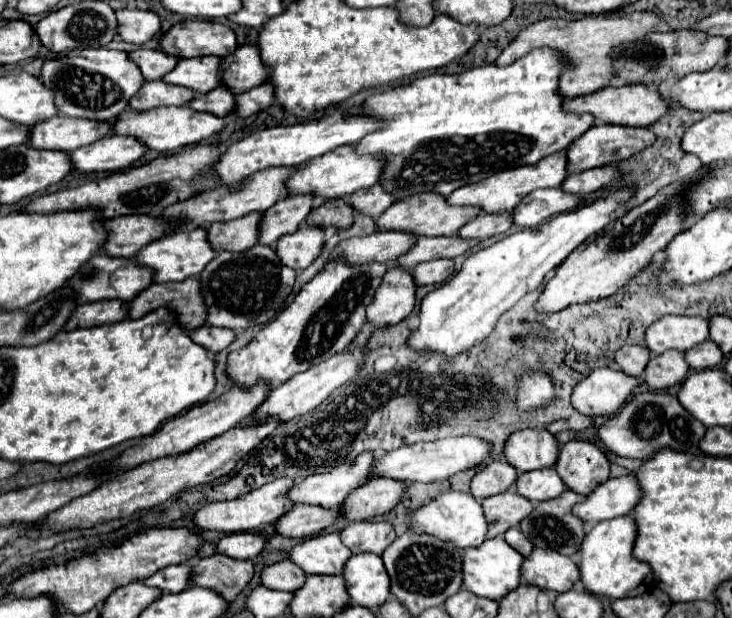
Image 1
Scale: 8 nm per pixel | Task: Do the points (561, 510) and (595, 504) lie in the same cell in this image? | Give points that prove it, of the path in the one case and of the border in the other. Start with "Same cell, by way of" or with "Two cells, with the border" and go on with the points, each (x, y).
Two cells, with the border (586, 497), (586, 500), (584, 502), (578, 503), (574, 507), (574, 513), (575, 516), (581, 518), (581, 520), (583, 520), (583, 522), (588, 527)

